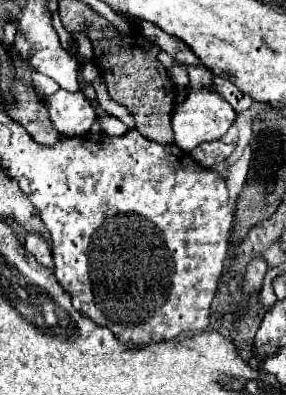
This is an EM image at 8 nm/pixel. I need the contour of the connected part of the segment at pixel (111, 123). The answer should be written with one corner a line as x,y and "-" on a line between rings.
89,101
89,103
91,103
93,109
95,109
97,123
101,125
101,131
103,131
103,133
107,133
107,135
111,135
111,137
121,137
121,135
125,135
125,133
129,131
129,127
127,127
123,121
119,121
119,119
113,117
113,115
109,115
99,103
93,103
93,101

